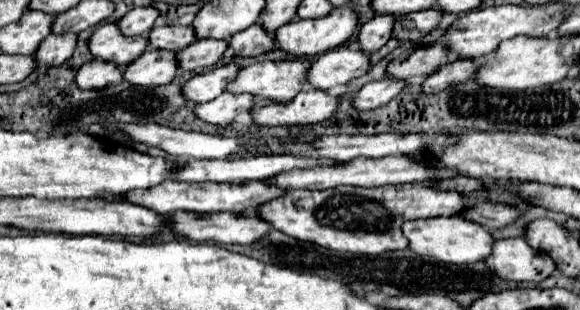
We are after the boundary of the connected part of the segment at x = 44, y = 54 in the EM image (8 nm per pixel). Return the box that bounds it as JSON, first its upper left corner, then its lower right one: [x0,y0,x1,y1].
[36,34,78,66]

